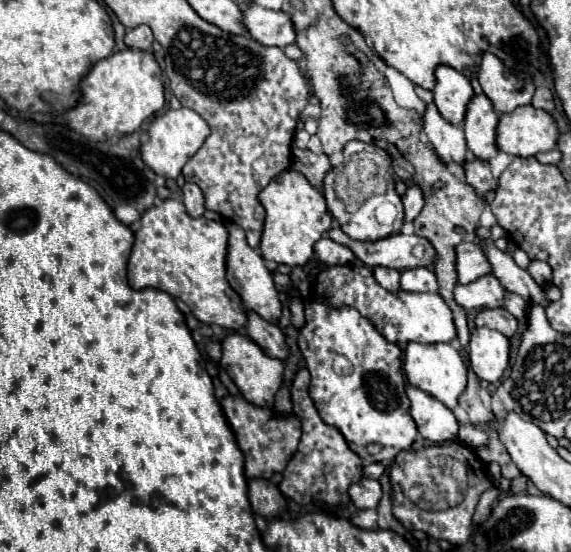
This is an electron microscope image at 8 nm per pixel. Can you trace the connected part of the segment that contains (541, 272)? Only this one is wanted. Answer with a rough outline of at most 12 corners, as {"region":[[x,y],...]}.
{"region":[[533,259],[527,273],[547,287],[553,279],[547,261]]}

